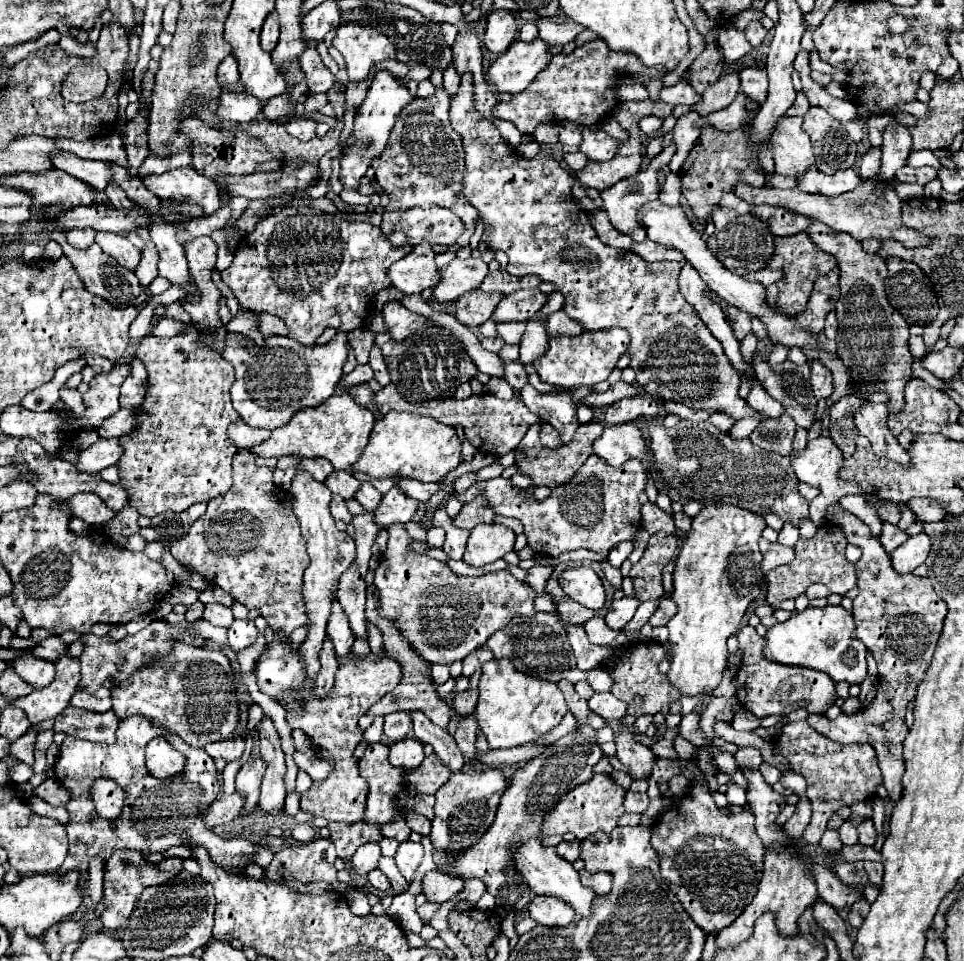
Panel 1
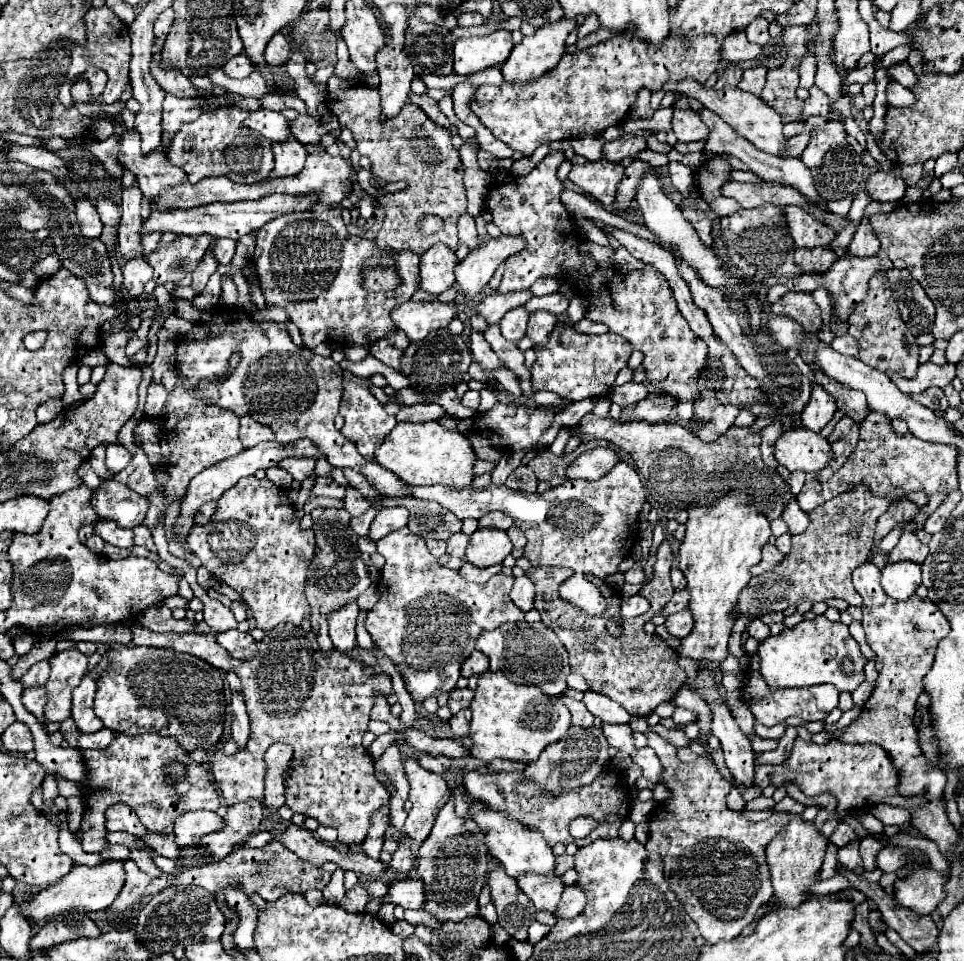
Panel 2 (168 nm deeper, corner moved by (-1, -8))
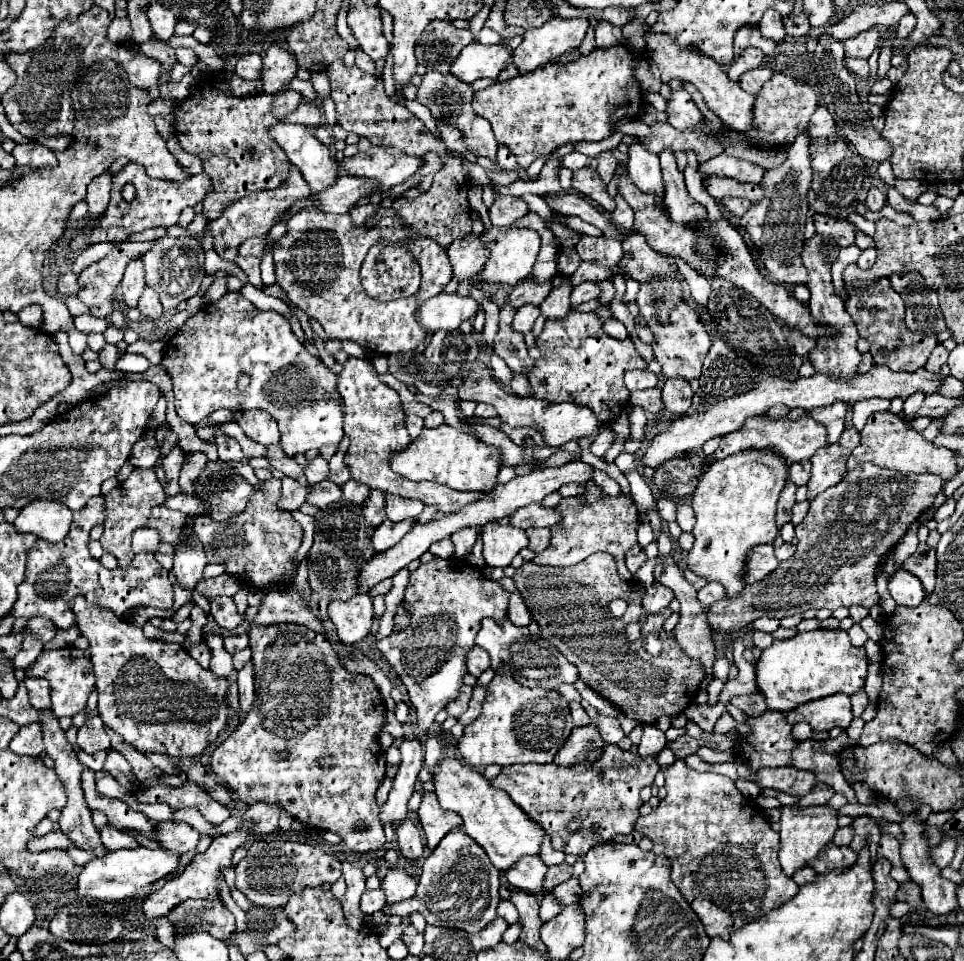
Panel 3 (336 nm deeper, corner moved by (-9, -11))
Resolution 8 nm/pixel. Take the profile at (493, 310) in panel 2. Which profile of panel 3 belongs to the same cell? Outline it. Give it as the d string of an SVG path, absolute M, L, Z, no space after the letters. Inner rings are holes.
M524 279L522 283L518 283L512 291L512 295L508 297L510 303L514 303L514 307L522 307L524 303L532 303L532 305L540 305L548 293L552 291L552 281L546 283L536 283L534 279Z

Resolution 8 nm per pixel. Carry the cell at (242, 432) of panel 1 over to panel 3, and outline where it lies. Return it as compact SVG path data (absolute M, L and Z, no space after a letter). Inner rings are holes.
M240 411L236 413L236 423L244 429L244 433L268 447L268 445L276 445L278 439L280 439L280 433L278 433L278 425L274 421L274 417L266 411Z

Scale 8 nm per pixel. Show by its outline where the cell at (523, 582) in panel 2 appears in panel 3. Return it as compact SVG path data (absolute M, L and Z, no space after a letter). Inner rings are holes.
M518 593L510 595L510 601L508 601L508 619L512 623L516 623L518 627L528 627L532 623L530 611L526 609L526 605L522 603L522 597Z

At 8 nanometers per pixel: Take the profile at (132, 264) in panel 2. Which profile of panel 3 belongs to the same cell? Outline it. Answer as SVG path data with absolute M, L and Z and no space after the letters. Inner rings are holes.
M148 287L144 289L142 299L138 301L138 309L140 309L140 313L142 313L142 315L146 315L146 317L148 317L148 319L152 319L152 321L160 319L160 317L162 317L162 313L164 313L162 303L158 301L158 295L156 295L154 291L148 291Z

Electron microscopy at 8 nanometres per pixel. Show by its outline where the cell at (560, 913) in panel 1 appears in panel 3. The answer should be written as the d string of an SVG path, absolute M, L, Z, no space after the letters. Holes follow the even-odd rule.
M526 855L522 859L518 859L518 863L514 863L506 873L506 881L512 889L520 889L526 893L536 893L536 895L544 895L542 889L542 879L546 875L546 865L542 863L540 857L536 855Z

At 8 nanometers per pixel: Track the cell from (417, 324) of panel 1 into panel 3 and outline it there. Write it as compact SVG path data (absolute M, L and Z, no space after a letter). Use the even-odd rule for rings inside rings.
M440 293L428 301L422 303L418 309L418 321L426 331L434 333L438 329L448 329L456 331L462 321L472 319L480 309L480 303L466 295L450 295L450 293Z

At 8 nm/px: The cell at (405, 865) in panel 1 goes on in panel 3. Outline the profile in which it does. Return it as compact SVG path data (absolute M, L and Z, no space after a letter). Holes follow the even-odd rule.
M404 819L396 829L396 841L400 847L400 853L408 861L418 861L424 853L424 845L420 839L420 831L412 819Z

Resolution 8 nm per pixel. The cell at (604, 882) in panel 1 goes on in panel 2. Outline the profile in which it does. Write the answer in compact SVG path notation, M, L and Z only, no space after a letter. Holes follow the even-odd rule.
M568 884L562 894L562 904L558 904L558 912L562 912L562 918L574 918L578 916L588 904L586 890L578 884Z

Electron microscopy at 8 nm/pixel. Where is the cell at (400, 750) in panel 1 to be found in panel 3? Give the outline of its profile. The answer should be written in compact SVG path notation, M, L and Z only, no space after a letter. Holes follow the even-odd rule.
M424 793L422 805L418 809L422 829L426 833L428 849L436 849L438 843L454 829L462 827L462 819L450 811L442 811L438 801L434 799L434 793Z

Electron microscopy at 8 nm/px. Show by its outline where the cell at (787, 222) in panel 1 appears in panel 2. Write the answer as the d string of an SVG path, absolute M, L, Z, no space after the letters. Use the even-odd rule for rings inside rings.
M786 206L784 218L786 218L788 232L798 248L828 246L836 236L836 232L830 232L830 228L826 228L826 224L820 224L818 220L814 220L804 208Z

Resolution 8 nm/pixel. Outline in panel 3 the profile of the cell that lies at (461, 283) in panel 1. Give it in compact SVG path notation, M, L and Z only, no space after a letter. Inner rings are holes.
M492 227L484 231L482 241L492 251L490 259L482 269L482 279L486 283L502 283L502 285L520 283L530 275L532 265L540 251L540 235L534 229L526 229L526 227Z

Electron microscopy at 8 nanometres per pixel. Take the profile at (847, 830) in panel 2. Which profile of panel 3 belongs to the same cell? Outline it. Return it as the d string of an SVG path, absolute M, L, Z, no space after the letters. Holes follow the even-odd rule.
M848 825L848 827L840 827L840 829L836 831L836 835L834 835L832 843L834 843L834 845L838 845L838 847L842 847L842 845L850 845L852 835L854 835L852 825Z

